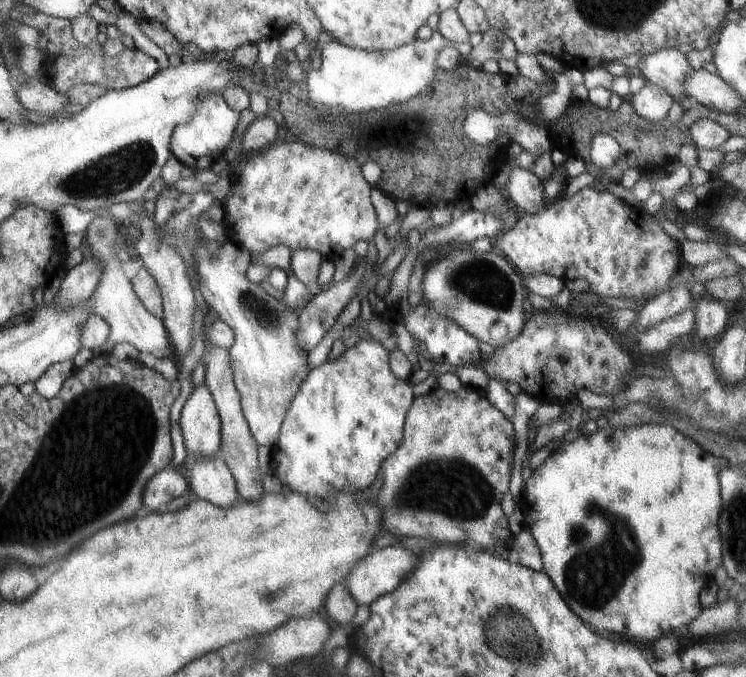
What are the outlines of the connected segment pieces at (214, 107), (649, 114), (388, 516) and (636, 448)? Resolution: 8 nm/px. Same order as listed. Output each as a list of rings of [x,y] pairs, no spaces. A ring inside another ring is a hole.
[[[210,95],[199,99],[196,108],[195,115],[188,123],[175,127],[169,142],[171,154],[178,158],[183,166],[191,168],[194,173],[209,171],[215,161],[220,161],[224,157],[226,146],[232,140],[240,120],[240,113],[232,110],[224,102],[222,95]]]
[[[646,82],[639,92],[632,95],[632,108],[645,119],[660,122],[674,113],[672,97],[659,86]]]
[[[437,386],[428,394],[414,397],[406,415],[401,445],[382,463],[383,484],[376,494],[377,504],[383,509],[383,530],[390,532],[391,536],[418,536],[434,544],[463,544],[472,540],[472,542],[478,542],[485,550],[502,544],[511,545],[513,535],[508,529],[507,517],[500,508],[500,502],[504,493],[509,491],[508,486],[513,467],[511,459],[513,449],[516,448],[516,433],[511,420],[506,419],[487,398],[480,396],[480,392],[477,391],[476,388],[462,386],[457,392],[451,393]]]
[[[656,421],[652,424],[645,423],[643,425],[637,425],[635,427],[626,428],[611,428],[607,427],[604,429],[599,429],[590,434],[582,435],[573,440],[572,442],[563,443],[557,450],[553,450],[550,456],[537,468],[532,471],[532,474],[528,480],[524,481],[524,491],[522,500],[519,506],[524,514],[524,527],[527,528],[534,537],[536,544],[541,552],[542,562],[543,562],[543,572],[548,575],[548,578],[554,583],[554,586],[558,589],[560,596],[564,599],[564,602],[570,607],[572,612],[575,612],[586,625],[589,625],[594,630],[614,631],[620,636],[640,638],[640,640],[658,640],[661,636],[672,633],[676,631],[676,628],[682,628],[682,626],[688,626],[690,621],[698,616],[701,612],[701,605],[699,603],[699,594],[702,588],[712,580],[712,572],[722,564],[722,548],[720,548],[720,532],[716,528],[718,522],[719,514],[721,513],[721,488],[720,481],[718,478],[719,470],[722,467],[728,465],[728,460],[724,457],[717,458],[708,452],[704,452],[702,448],[696,441],[692,442],[692,439],[682,435],[681,432],[677,431],[674,427],[670,425],[658,424]]]

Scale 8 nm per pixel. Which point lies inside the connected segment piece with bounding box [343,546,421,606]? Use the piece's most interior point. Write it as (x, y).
(381, 571)

